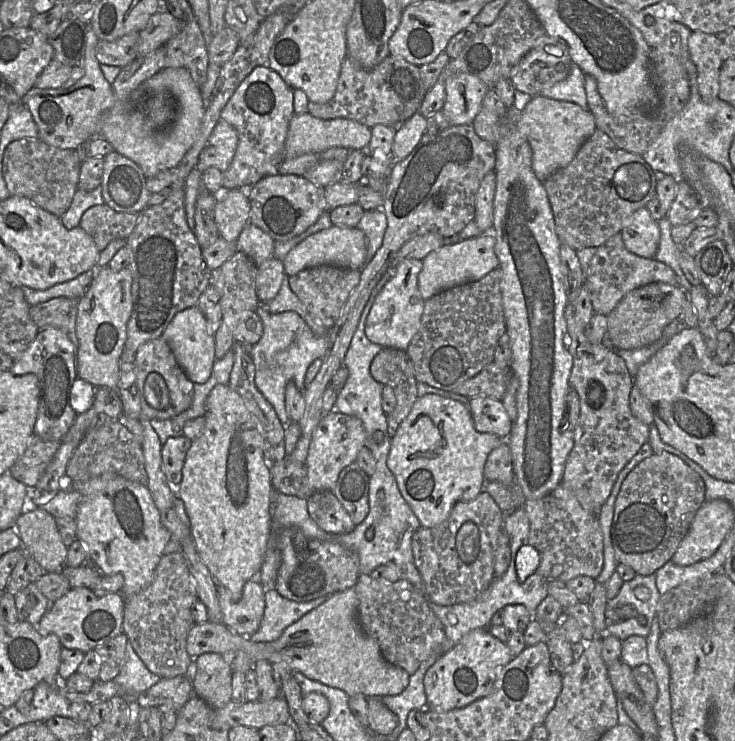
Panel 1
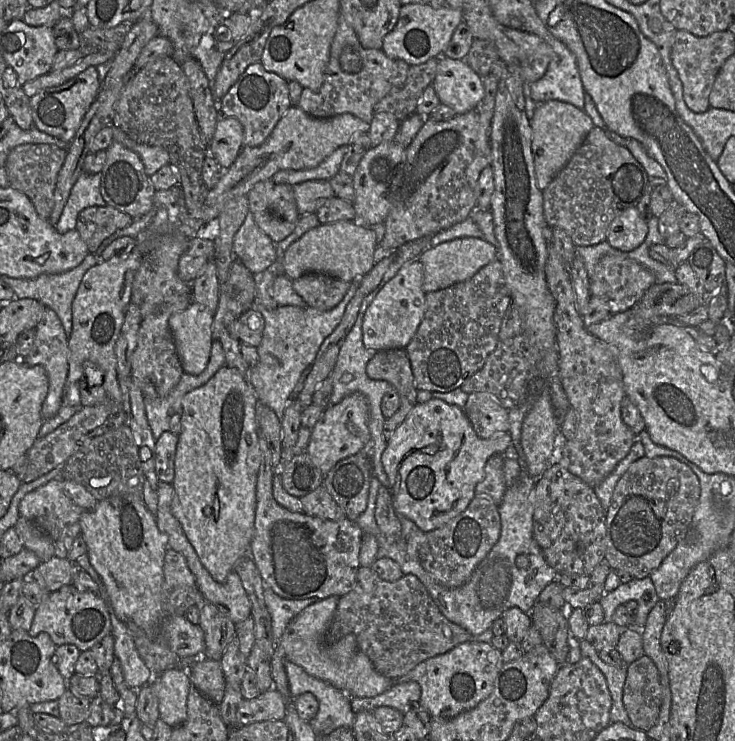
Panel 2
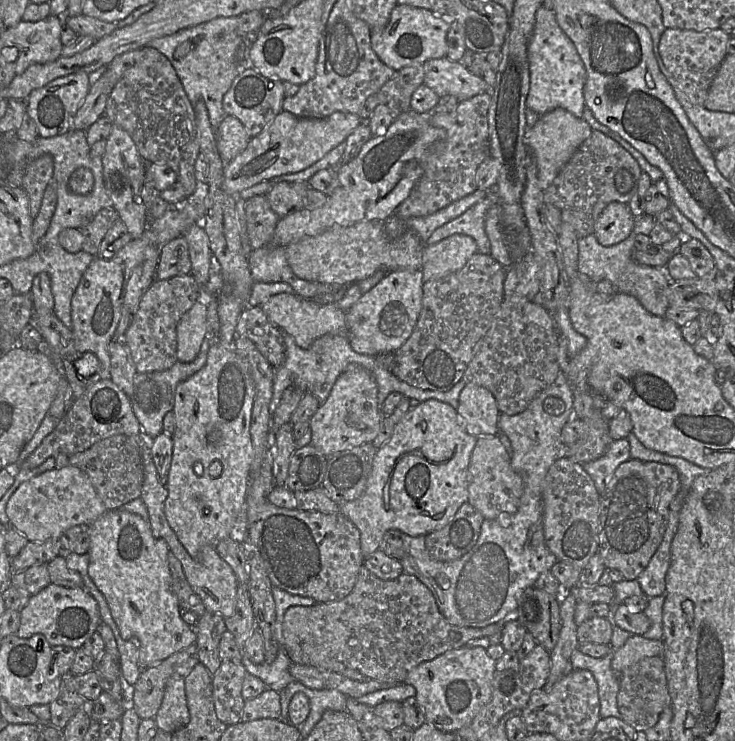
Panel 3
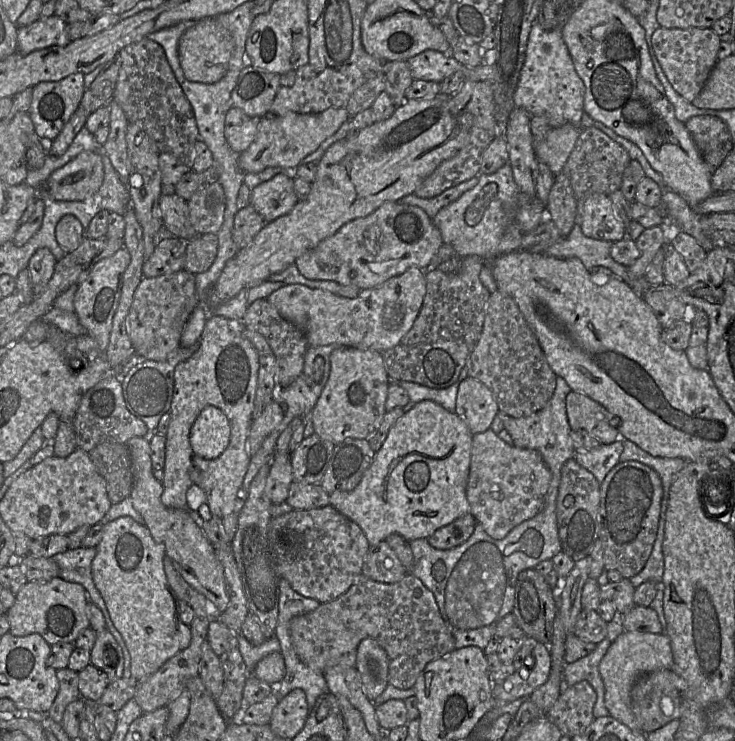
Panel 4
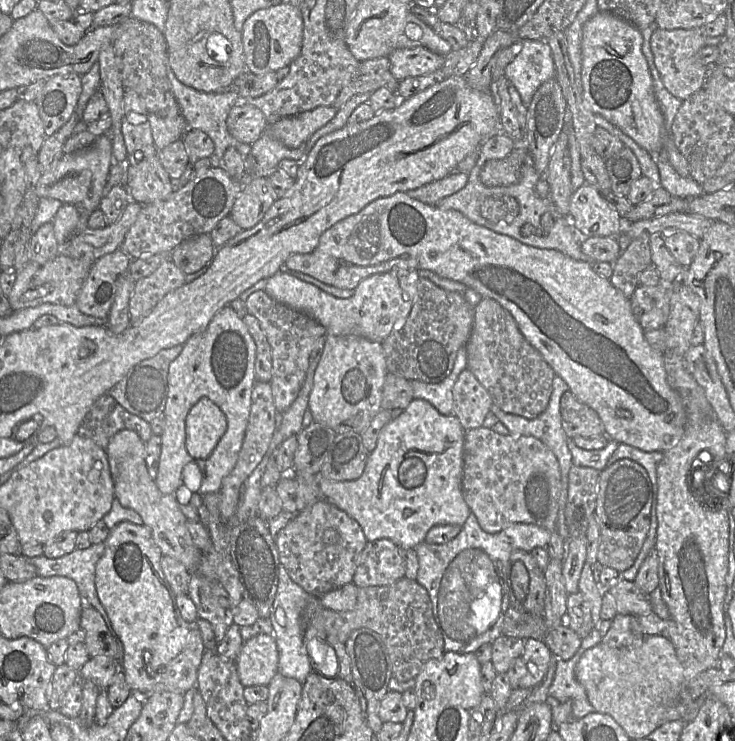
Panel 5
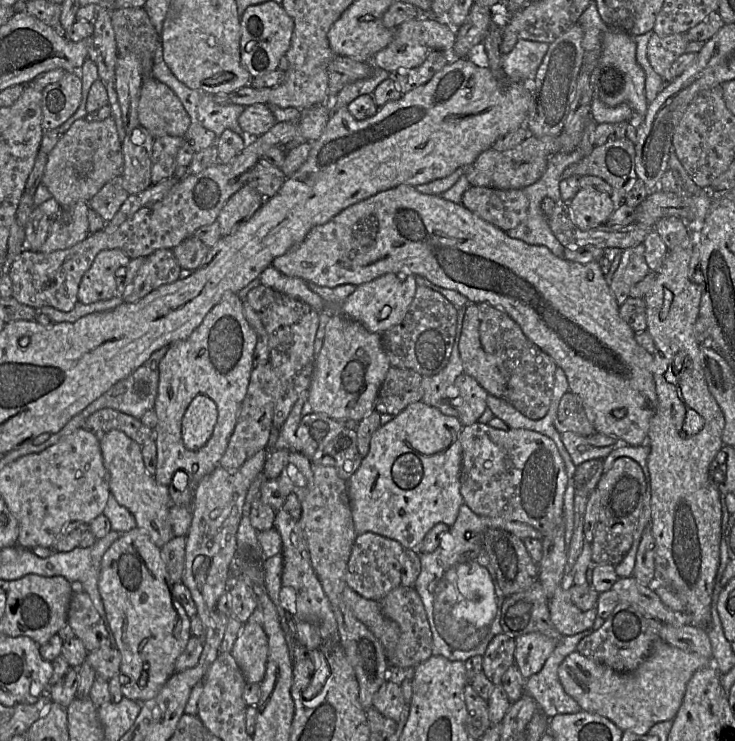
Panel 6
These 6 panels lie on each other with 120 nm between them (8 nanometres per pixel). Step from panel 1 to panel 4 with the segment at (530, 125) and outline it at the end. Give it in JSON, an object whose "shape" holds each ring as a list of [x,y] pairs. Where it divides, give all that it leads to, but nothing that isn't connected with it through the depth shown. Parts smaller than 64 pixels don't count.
{"shape":[[[571,123],[551,128],[542,141],[535,143],[538,162],[545,163],[554,175],[561,173],[580,133],[579,125]]]}

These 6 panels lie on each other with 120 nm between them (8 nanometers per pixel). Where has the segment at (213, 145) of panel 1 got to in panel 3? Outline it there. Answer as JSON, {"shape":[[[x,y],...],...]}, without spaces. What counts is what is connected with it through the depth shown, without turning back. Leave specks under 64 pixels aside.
{"shape":[[[226,115],[216,130],[216,139],[221,158],[229,163],[246,149],[251,137],[238,118]]]}

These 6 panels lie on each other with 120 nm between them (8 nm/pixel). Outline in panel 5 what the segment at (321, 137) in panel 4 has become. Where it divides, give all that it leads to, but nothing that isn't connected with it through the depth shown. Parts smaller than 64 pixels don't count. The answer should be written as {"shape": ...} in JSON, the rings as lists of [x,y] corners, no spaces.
{"shape":[[[319,106],[315,109],[279,119],[268,125],[267,132],[289,148],[299,148],[337,113],[334,106]]]}

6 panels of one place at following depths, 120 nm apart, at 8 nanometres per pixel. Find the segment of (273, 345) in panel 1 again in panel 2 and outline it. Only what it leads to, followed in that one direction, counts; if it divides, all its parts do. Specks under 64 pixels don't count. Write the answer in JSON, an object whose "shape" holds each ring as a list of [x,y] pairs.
{"shape":[[[356,281],[351,282],[351,287],[348,290],[348,292],[346,293],[346,295],[344,296],[343,300],[336,307],[334,307],[333,309],[328,310],[328,311],[321,311],[321,310],[318,310],[316,308],[309,307],[309,306],[308,307],[278,306],[278,307],[274,308],[274,309],[267,309],[262,304],[260,304],[259,302],[256,301],[256,296],[255,296],[255,301],[254,301],[254,304],[252,306],[252,309],[257,310],[263,316],[264,330],[263,330],[263,333],[262,333],[262,340],[260,342],[259,346],[256,348],[257,353],[258,353],[258,361],[253,367],[249,368],[249,375],[248,375],[248,378],[247,378],[247,382],[249,384],[251,384],[251,386],[253,387],[253,389],[255,391],[255,394],[256,394],[256,397],[257,397],[257,400],[260,403],[266,405],[267,407],[272,409],[275,412],[275,414],[276,414],[276,416],[278,417],[279,420],[281,420],[283,418],[283,415],[285,413],[285,409],[286,409],[286,406],[288,405],[288,403],[291,400],[293,400],[292,399],[292,392],[293,392],[293,390],[294,390],[294,388],[295,388],[295,386],[296,386],[296,384],[297,384],[297,382],[298,382],[298,380],[299,380],[299,378],[301,376],[301,373],[308,366],[312,365],[312,363],[314,362],[322,343],[335,330],[335,328],[338,326],[338,324],[342,320],[342,317],[343,317],[343,315],[345,313],[345,310],[346,310],[347,306],[348,306],[348,303],[353,298],[355,292],[356,292],[356,289],[357,289],[357,282]]]}

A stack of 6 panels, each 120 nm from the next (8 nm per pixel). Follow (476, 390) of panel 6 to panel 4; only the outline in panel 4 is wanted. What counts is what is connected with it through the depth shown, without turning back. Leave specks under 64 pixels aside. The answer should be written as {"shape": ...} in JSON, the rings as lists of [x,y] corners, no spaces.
{"shape":[[[472,377],[460,382],[455,414],[464,421],[472,435],[490,429],[498,412],[495,397],[486,385]]]}

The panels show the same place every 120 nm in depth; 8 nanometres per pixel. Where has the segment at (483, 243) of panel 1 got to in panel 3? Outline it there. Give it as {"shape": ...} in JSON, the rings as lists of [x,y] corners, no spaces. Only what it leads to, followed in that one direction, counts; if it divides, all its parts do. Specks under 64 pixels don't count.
{"shape":[[[453,234],[432,245],[425,244],[421,264],[423,282],[460,270],[477,252],[475,240],[463,234]]]}

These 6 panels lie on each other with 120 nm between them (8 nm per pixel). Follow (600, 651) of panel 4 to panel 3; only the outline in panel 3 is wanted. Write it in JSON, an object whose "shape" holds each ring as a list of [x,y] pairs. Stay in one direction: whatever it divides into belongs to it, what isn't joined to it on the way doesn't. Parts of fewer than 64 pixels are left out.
{"shape":[[[576,648],[570,658],[572,669],[585,669],[592,672],[598,685],[601,719],[608,717],[621,718],[617,706],[621,675],[611,668],[613,651],[611,650],[604,657],[594,658],[583,654]]]}

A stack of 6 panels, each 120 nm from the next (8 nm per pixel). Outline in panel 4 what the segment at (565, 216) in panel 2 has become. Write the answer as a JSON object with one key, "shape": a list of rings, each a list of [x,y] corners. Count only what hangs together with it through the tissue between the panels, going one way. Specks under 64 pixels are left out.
{"shape":[[[592,126],[581,129],[562,173],[569,178],[574,197],[579,201],[593,193],[609,195],[620,190],[623,173],[630,160],[630,156],[621,145]]]}

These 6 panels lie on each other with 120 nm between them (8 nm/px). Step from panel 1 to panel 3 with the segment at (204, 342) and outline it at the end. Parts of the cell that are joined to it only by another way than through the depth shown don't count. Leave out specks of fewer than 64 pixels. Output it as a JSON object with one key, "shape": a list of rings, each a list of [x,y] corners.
{"shape":[[[199,298],[181,317],[177,325],[177,358],[183,363],[193,362],[209,335],[207,301]]]}

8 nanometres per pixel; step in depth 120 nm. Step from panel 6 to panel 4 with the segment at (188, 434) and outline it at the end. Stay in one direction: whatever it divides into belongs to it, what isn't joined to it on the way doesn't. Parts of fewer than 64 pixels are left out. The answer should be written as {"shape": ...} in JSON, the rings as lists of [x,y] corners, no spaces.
{"shape":[[[206,406],[195,420],[190,443],[195,455],[212,460],[218,458],[228,447],[231,426],[222,410],[215,406]]]}

